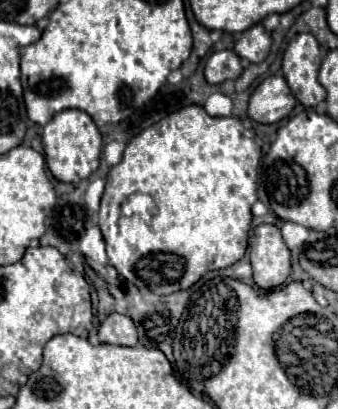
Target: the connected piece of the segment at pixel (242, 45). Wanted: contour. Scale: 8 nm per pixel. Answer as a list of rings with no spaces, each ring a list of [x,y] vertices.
[[[263,24],[251,26],[235,42],[235,52],[241,58],[245,58],[247,62],[255,62],[255,64],[259,64],[259,62],[265,60],[269,48],[271,48],[271,36],[263,28]]]

